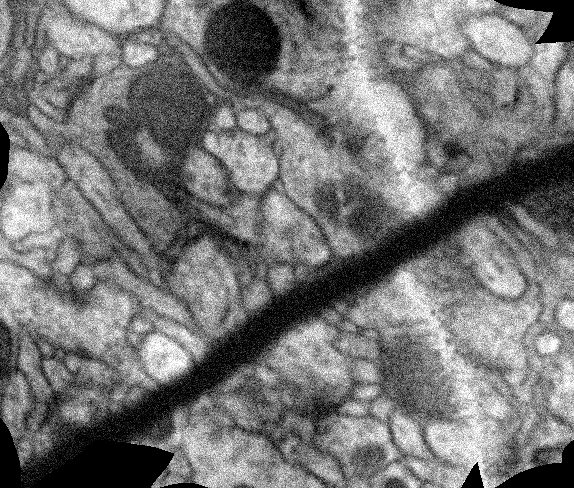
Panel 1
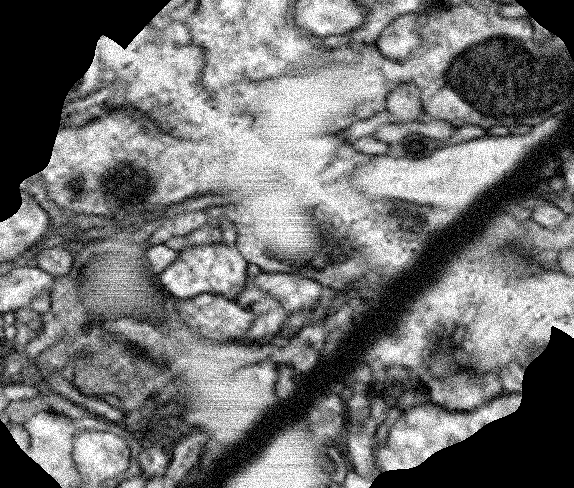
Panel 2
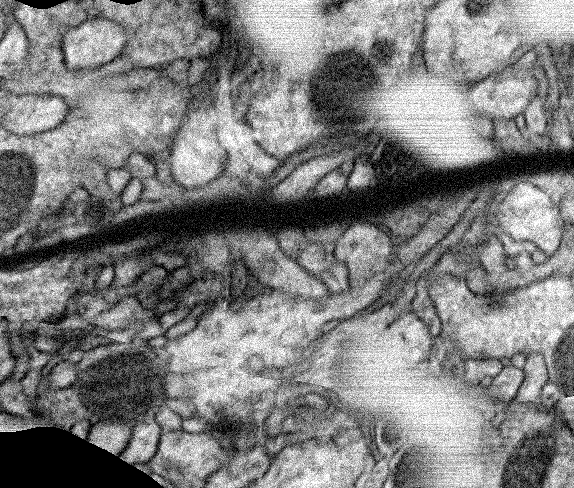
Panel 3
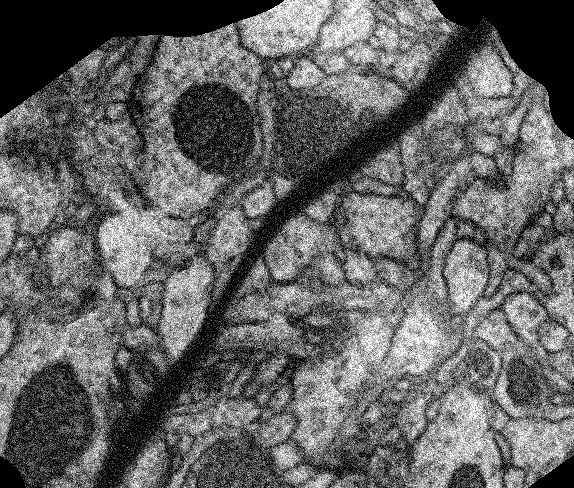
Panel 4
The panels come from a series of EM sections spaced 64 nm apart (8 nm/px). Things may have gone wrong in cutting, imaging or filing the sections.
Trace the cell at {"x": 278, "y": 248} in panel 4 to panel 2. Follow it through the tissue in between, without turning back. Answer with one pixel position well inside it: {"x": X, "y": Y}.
{"x": 295, "y": 293}

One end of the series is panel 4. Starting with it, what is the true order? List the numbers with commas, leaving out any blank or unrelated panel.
4, 1, 3, 2

